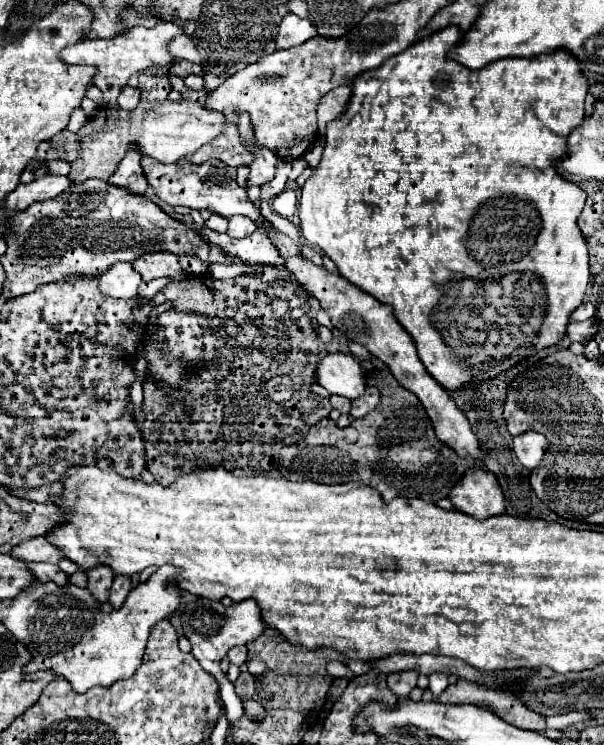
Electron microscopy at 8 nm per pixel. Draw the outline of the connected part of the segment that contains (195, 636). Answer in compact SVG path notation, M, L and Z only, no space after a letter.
M196 600L196 602L182 604L180 612L182 612L182 630L184 630L184 636L192 644L192 656L200 662L200 666L206 672L216 676L216 680L220 684L220 690L222 690L222 700L224 700L224 708L226 708L226 714L228 714L228 722L236 722L244 714L242 700L236 696L234 684L230 684L224 678L224 674L220 670L220 660L228 654L228 650L232 646L248 644L250 640L256 640L262 634L262 630L266 626L262 624L262 616L260 616L258 604L254 604L254 600L244 600L244 602L238 602L238 604L232 604L232 606L224 608L220 602Z

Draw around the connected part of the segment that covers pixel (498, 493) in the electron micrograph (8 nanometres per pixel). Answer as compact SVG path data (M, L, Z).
M470 468L448 494L454 510L476 520L498 516L504 512L504 494L498 480L482 468Z

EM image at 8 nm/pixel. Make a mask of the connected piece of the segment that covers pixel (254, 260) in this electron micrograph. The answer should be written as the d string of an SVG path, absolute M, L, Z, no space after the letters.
M202 226L196 228L196 232L202 236L204 242L218 246L230 260L240 260L244 264L260 264L260 266L282 266L282 256L278 256L278 250L270 246L270 240L264 232L256 232L242 238L234 240L228 234L218 234L212 232L210 228Z

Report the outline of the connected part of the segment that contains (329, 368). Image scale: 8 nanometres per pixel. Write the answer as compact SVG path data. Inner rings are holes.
M342 352L326 354L318 362L314 378L330 394L338 394L348 400L356 400L366 388L360 364L352 356Z

